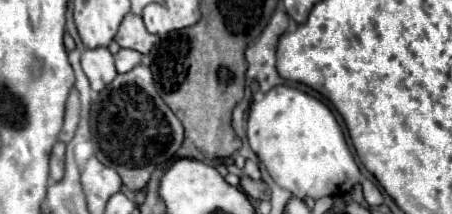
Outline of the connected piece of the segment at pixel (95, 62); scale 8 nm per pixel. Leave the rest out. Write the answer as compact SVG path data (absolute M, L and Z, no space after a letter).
M107 47L85 49L81 55L81 67L83 67L83 71L95 91L105 89L113 81L113 77L117 75L115 65L113 65L113 57Z

